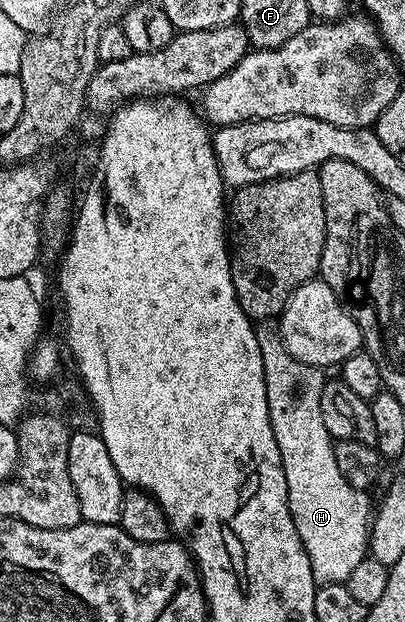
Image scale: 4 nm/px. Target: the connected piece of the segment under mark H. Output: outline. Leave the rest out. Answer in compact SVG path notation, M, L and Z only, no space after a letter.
M269 325L256 328L259 349L263 353L263 373L267 381L267 405L271 417L271 429L275 433L275 441L279 445L279 457L283 461L283 473L287 477L287 501L291 509L291 517L295 521L295 529L299 533L299 541L303 541L303 549L307 549L307 557L311 561L313 579L319 585L327 583L344 583L351 573L367 557L365 546L369 543L369 499L365 491L357 491L344 480L343 474L335 463L333 447L335 440L327 433L327 425L323 425L323 413L319 413L319 397L327 375L322 368L308 367L301 363L283 345L280 334Z

